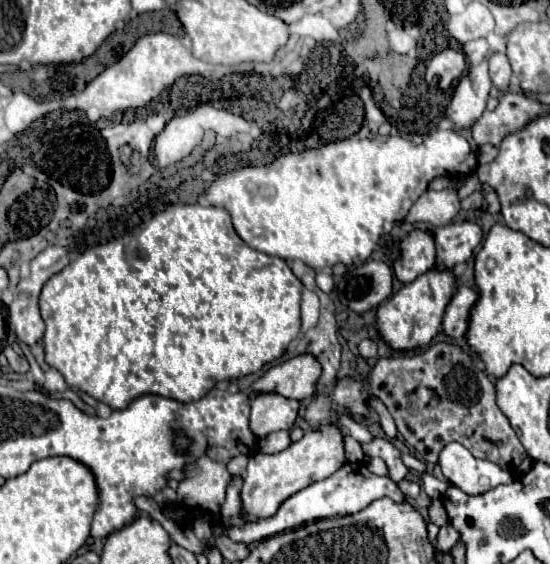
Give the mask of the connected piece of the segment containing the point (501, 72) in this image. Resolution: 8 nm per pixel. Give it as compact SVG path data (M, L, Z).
M492 52L488 56L488 64L490 64L490 78L492 78L494 86L502 92L508 90L508 82L510 82L510 76L512 76L508 56L504 52Z

